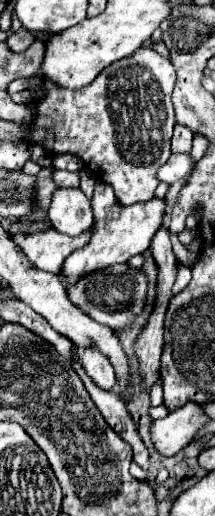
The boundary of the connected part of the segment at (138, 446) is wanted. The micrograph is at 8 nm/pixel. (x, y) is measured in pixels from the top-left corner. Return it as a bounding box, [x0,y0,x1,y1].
[74,362,148,470]

